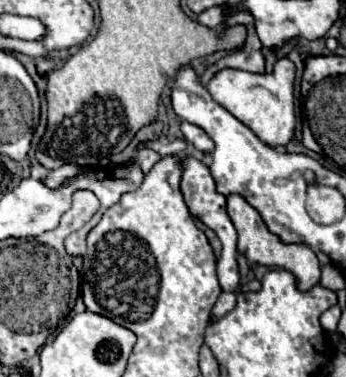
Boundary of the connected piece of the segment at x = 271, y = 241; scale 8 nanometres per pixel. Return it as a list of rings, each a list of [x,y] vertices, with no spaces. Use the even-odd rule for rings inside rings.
[[[231,193],[227,197],[227,213],[239,233],[239,241],[237,241],[237,249],[239,253],[243,253],[251,263],[261,263],[261,265],[269,265],[269,267],[281,267],[291,271],[297,277],[297,287],[301,287],[303,291],[311,289],[313,285],[320,281],[321,266],[317,255],[313,253],[313,249],[305,243],[283,243],[275,233],[271,233],[263,221],[263,217],[259,215],[259,211],[255,207],[251,207],[241,195]]]

